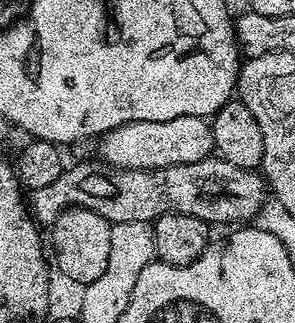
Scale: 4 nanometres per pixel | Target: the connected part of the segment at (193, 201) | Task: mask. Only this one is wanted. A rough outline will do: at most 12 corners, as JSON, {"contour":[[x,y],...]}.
{"contour":[[211,156],[155,170],[67,165],[29,191],[37,225],[72,206],[111,224],[165,214],[246,224],[258,170]]}

